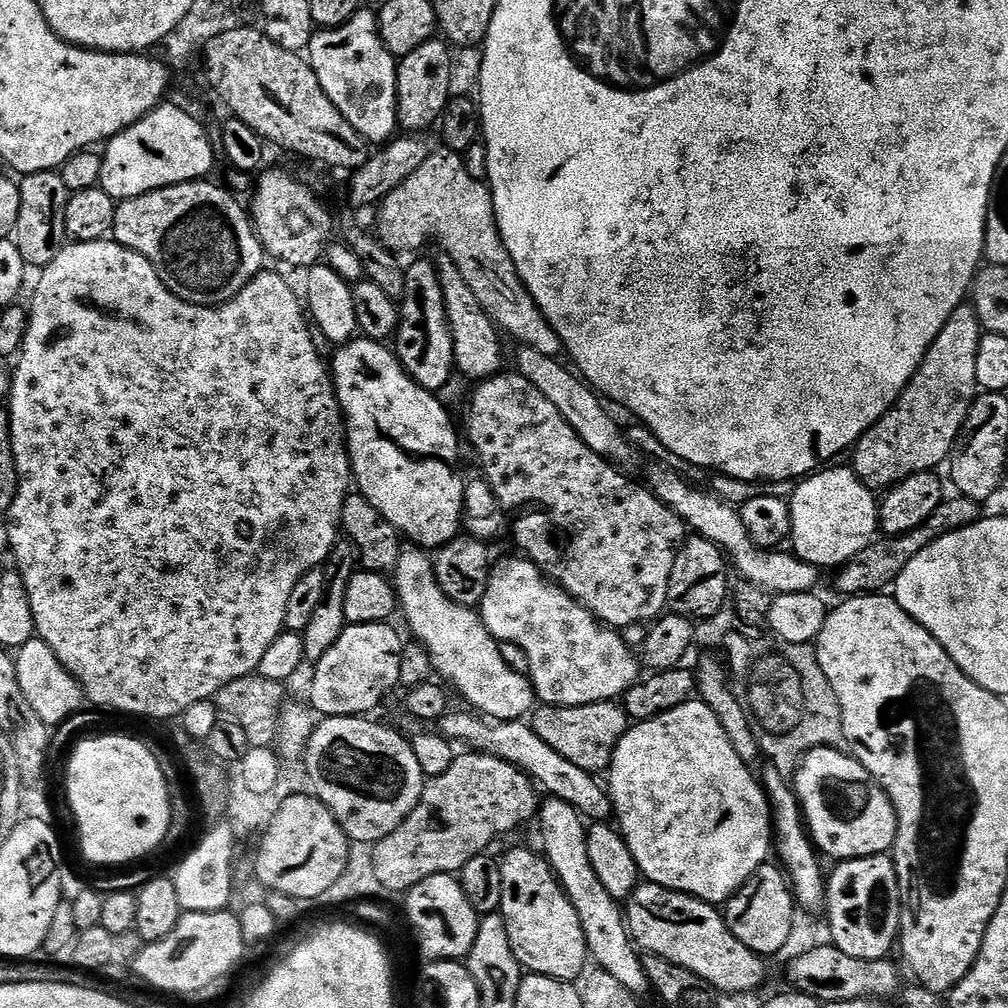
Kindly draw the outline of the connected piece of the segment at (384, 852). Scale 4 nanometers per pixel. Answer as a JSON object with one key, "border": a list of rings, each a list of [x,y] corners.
{"border":[[[475,750],[469,756],[457,755],[450,770],[441,776],[431,777],[425,783],[418,806],[386,838],[382,838],[372,849],[371,875],[389,892],[407,893],[418,882],[434,874],[458,874],[470,858],[487,853],[492,840],[503,832],[512,832],[523,826],[527,820],[535,821],[538,816],[538,788],[535,783],[514,764],[507,764],[497,756],[481,754]]]}

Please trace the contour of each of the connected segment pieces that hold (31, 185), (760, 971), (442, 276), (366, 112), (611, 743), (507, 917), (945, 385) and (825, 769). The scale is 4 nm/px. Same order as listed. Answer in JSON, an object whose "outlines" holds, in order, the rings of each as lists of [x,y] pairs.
{"outlines":[[[[59,171],[30,174],[23,177],[19,185],[22,207],[18,210],[18,226],[14,226],[10,239],[18,246],[18,254],[22,254],[29,269],[43,270],[58,258],[65,246],[66,202],[70,193]]],[[[637,883],[626,901],[626,923],[637,949],[654,952],[698,974],[717,993],[755,993],[768,976],[769,961],[742,946],[728,929],[721,909],[697,896],[687,896],[661,884]]],[[[446,255],[437,256],[434,263],[438,274],[438,286],[442,286],[446,318],[454,342],[455,371],[459,375],[461,372],[462,375],[469,376],[472,382],[489,380],[490,377],[497,375],[502,368],[500,365],[501,333],[486,314],[486,310],[482,310],[474,290],[470,290],[470,286],[466,286],[466,278],[462,278],[458,266],[454,266],[454,262]]],[[[357,10],[345,24],[317,31],[306,49],[306,59],[321,82],[322,90],[350,126],[372,146],[383,146],[397,135],[397,57],[382,42],[375,11]]],[[[603,700],[597,704],[573,708],[540,706],[531,713],[530,723],[538,738],[542,738],[546,746],[554,746],[562,758],[570,758],[574,766],[582,766],[582,770],[587,772],[604,774],[612,762],[618,742],[630,727],[630,717],[619,703]]],[[[512,848],[502,856],[500,869],[502,902],[499,913],[506,922],[506,934],[510,934],[510,946],[520,967],[537,976],[579,981],[586,972],[584,963],[590,960],[586,938],[582,922],[578,922],[578,910],[574,910],[552,867],[539,851]]],[[[965,302],[957,306],[954,314],[950,314],[946,326],[942,326],[938,338],[934,338],[926,358],[920,363],[920,368],[906,386],[904,393],[896,399],[894,407],[856,441],[850,464],[856,477],[866,487],[873,490],[887,490],[916,472],[939,469],[939,464],[943,460],[945,463],[951,457],[956,447],[956,439],[964,429],[968,412],[972,409],[972,403],[978,395],[976,371],[981,335],[980,319],[971,303]]],[[[816,747],[801,758],[794,773],[794,791],[804,813],[804,822],[812,843],[825,857],[833,856],[833,861],[853,860],[863,856],[883,856],[891,853],[896,842],[896,811],[890,798],[884,793],[880,783],[869,774],[866,766],[847,751],[832,747]]]]}

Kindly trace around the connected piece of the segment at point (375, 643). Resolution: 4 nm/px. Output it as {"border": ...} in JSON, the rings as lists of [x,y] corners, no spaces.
{"border":[[[391,623],[382,624],[348,624],[343,634],[322,654],[322,658],[311,669],[312,685],[308,688],[307,703],[313,712],[321,717],[330,716],[364,716],[372,711],[384,700],[384,695],[400,684],[399,658],[403,652],[405,641],[400,640],[398,633],[392,629]]]}

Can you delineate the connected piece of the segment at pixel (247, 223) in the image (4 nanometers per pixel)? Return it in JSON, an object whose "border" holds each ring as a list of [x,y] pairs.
{"border":[[[211,179],[191,180],[185,184],[171,184],[168,188],[159,188],[153,192],[142,194],[138,198],[130,198],[129,200],[121,200],[117,203],[116,213],[114,214],[114,222],[112,223],[111,239],[116,243],[126,246],[130,250],[134,250],[138,254],[142,254],[142,258],[146,258],[156,267],[156,273],[162,278],[162,282],[170,289],[178,298],[182,298],[191,304],[201,304],[204,308],[215,308],[218,304],[225,304],[228,300],[235,298],[238,293],[251,282],[258,273],[265,271],[266,253],[264,246],[256,236],[253,223],[249,213],[239,204],[237,197],[233,195],[227,187],[219,188],[216,184],[211,184]]]}

